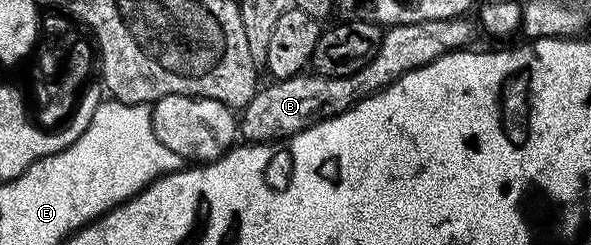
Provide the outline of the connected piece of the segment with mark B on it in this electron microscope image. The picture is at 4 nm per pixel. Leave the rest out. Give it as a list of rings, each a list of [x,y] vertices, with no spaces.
[[[461,17],[389,27],[383,32],[377,55],[364,68],[350,73],[349,76],[328,77],[315,73],[301,73],[289,79],[269,82],[269,87],[261,86],[256,96],[239,112],[239,138],[253,143],[271,143],[305,131],[321,119],[340,115],[349,107],[361,103],[367,95],[385,91],[391,83],[397,83],[406,73],[422,65],[430,65],[450,51],[465,50],[472,39],[470,20],[471,18]]]

